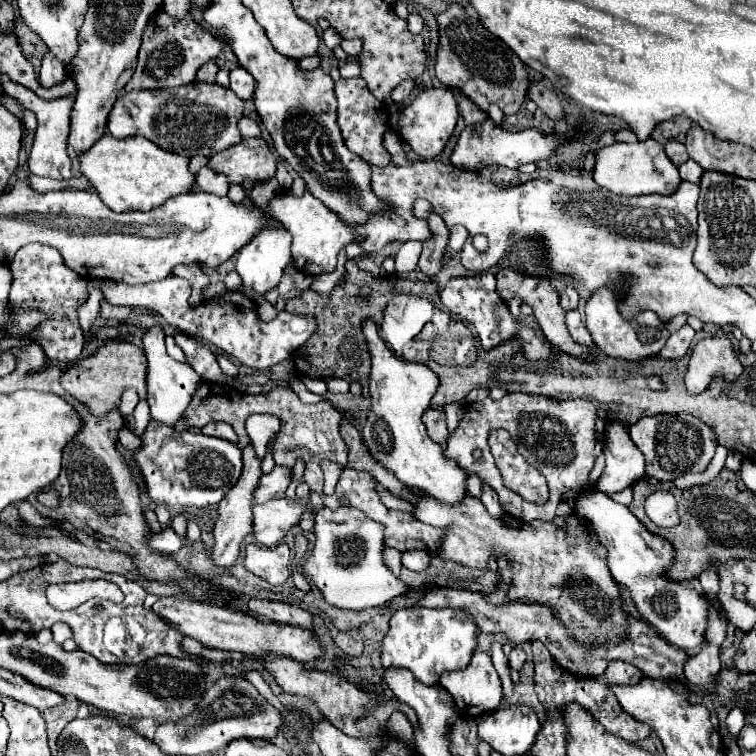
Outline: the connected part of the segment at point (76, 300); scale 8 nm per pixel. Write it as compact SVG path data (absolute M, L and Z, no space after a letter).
M45 244L23 246L21 250L17 250L9 268L13 274L13 286L9 294L11 308L17 308L17 312L37 308L49 316L49 320L43 322L33 334L37 338L37 344L41 344L45 354L53 360L59 360L65 364L79 360L85 336L79 326L77 308L87 300L87 280L75 274L63 262L61 254L55 248Z

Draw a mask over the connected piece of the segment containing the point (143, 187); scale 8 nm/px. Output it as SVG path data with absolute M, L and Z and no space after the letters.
M103 134L87 154L77 156L81 174L97 188L101 200L115 212L131 212L131 210L151 210L163 204L167 198L177 194L185 194L193 188L195 176L189 172L189 158L165 152L143 136L135 138L111 138L111 134Z

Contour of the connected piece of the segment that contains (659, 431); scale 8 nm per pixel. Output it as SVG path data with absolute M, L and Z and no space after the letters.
M691 414L643 416L637 424L629 426L629 434L645 456L647 476L657 480L675 480L687 472L703 472L715 456L717 448L715 432Z

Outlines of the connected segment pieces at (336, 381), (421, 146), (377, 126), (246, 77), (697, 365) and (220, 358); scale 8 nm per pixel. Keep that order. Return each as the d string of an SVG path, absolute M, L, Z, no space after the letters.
M327 378L325 382L327 382L327 388L329 388L331 394L339 394L339 392L347 394L349 392L349 384L345 380L341 380L341 378Z
M431 88L431 90L423 90L409 106L405 106L401 110L401 138L423 158L423 160L429 160L429 158L437 158L447 140L451 138L453 130L455 130L455 124L457 124L457 102L453 98L453 94L449 90L437 90L437 88Z
M339 78L335 82L335 94L339 102L339 128L343 134L343 140L347 148L355 154L359 154L363 160L367 160L373 166L387 166L391 164L391 154L383 146L383 136L389 130L389 110L383 102L379 102L367 88L363 78Z
M241 66L231 70L231 86L229 86L241 100L249 100L255 94L255 78Z
M711 336L695 344L689 360L689 370L685 374L685 386L689 394L699 394L707 388L715 374L721 374L733 382L742 372L743 366L735 358L731 342L727 338Z
M215 354L215 358L217 358L217 364L221 366L221 370L225 372L225 374L229 374L229 376L233 376L233 378L237 378L237 374L239 374L239 370L237 370L237 366L227 358L227 356L223 356L223 354Z

